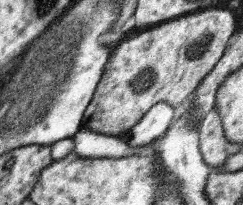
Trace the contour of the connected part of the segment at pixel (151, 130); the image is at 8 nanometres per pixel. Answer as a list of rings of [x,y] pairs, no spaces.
[[[165,102],[154,105],[132,129],[129,129],[124,140],[130,147],[146,147],[154,143],[166,133],[176,113],[177,110]]]

